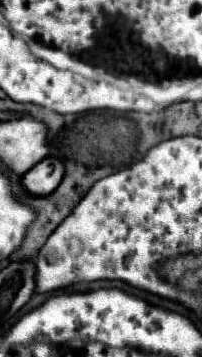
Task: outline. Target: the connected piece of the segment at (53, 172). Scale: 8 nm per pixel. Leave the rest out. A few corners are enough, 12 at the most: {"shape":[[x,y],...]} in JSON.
{"shape":[[48,156],[24,174],[30,194],[46,196],[60,184],[64,162]]}

